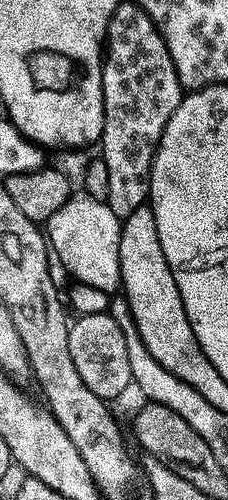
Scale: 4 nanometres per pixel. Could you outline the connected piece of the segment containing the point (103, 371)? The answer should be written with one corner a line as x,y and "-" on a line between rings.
110,314
79,317
72,325
69,334
69,348
81,378
92,389
94,395
105,402
124,395
133,387
132,364
128,357
127,338
123,329

